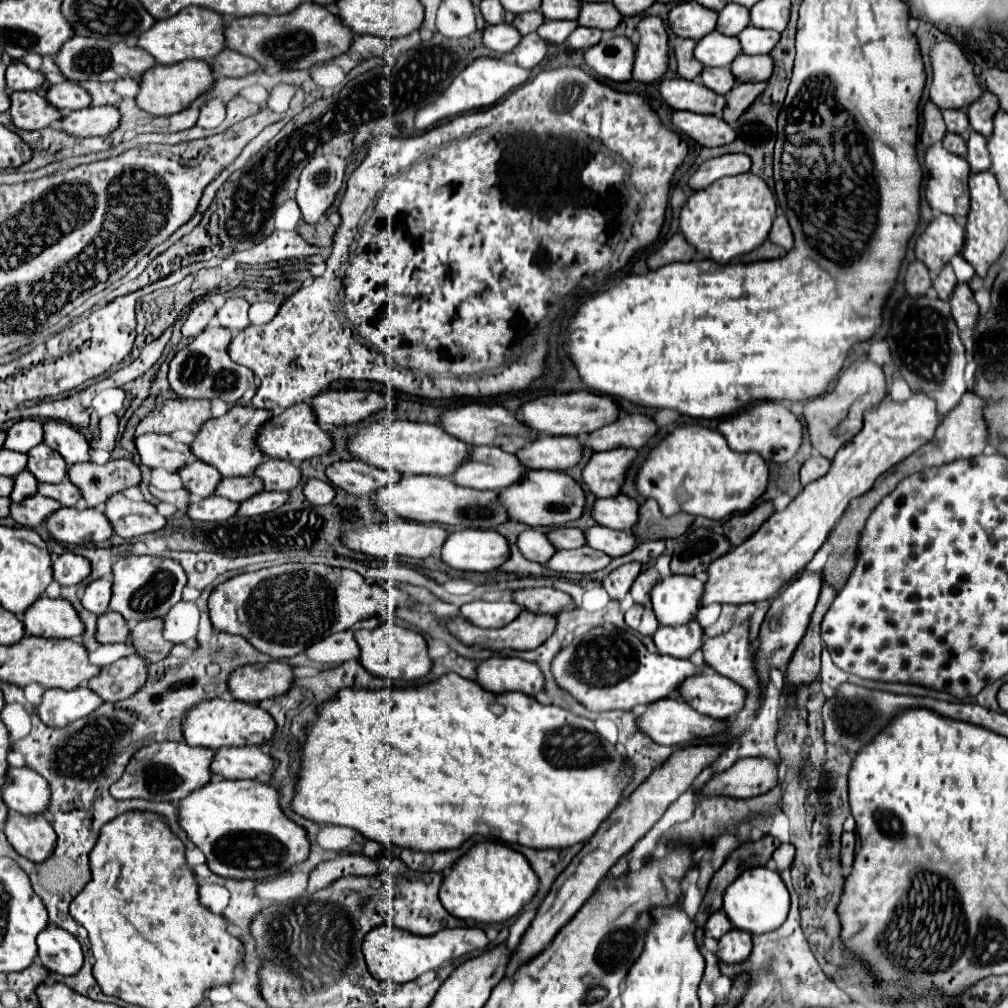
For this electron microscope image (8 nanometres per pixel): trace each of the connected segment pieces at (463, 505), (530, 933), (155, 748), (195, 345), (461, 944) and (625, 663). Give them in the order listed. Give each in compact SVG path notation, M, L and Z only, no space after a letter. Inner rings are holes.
M402 475L398 483L376 491L372 503L376 505L376 511L382 515L396 513L402 519L418 523L440 523L460 529L464 527L496 529L500 523L508 521L508 513L498 503L496 491L478 491L460 487L450 477L436 477L436 475L410 475L410 477Z
M710 745L686 747L686 749L674 751L674 755L662 767L658 767L628 799L624 799L610 813L610 817L600 825L600 829L594 833L594 837L584 845L584 849L572 859L572 863L554 881L550 893L542 901L530 927L522 935L520 943L514 947L510 965L520 967L520 965L528 963L532 957L540 955L544 951L544 947L548 947L552 943L552 939L566 925L566 921L570 921L574 917L574 913L578 913L578 909L588 901L588 897L594 893L596 885L608 873L608 869L622 855L626 855L638 839L642 839L654 827L654 823L664 815L668 805L672 801L676 801L684 791L690 789L690 785L700 775L700 771L708 763L712 763L720 755L720 751L722 751L720 747L710 747Z
M162 741L162 743L146 745L134 753L122 779L110 787L110 793L116 799L142 797L152 801L178 803L180 799L188 797L188 793L192 793L200 785L206 785L212 779L212 771L210 771L212 757L214 757L212 749L192 747L186 745L184 741Z
M206 327L190 345L180 349L174 359L170 361L170 371L168 371L168 381L172 391L178 397L184 399L214 399L220 397L226 403L236 403L248 387L254 387L254 373L244 367L234 363L228 357L228 343L232 341L232 331L224 327Z
M380 925L364 937L362 951L368 963L368 971L374 979L408 983L426 971L438 971L444 963L456 957L462 957L472 951L484 951L488 943L490 941L482 929L444 929L430 937L418 937L408 931L396 929L394 925Z
M594 627L588 633L576 635L574 641L554 657L552 673L556 683L586 709L602 713L612 709L632 711L672 697L688 677L700 675L702 671L690 659L650 653L628 629L606 631L604 627Z

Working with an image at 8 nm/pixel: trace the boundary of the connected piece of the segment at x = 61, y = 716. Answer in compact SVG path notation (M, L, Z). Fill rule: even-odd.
M88 685L72 691L48 689L42 695L40 705L36 707L36 715L40 717L40 721L44 721L44 725L52 729L62 729L64 725L70 725L72 721L96 711L102 703L102 697L88 689Z

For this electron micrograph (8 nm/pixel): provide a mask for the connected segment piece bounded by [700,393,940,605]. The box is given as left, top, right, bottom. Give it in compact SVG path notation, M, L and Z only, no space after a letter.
M912 393L902 403L884 397L880 405L866 409L862 431L848 445L838 449L824 477L808 483L786 509L776 511L752 537L708 565L708 581L704 583L700 605L740 605L776 597L780 587L800 573L822 547L850 501L872 489L874 481L892 465L912 455L920 445L932 441L938 425L940 413L936 401L924 393Z

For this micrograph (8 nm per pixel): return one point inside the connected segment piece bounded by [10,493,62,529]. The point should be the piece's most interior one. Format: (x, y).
(33, 510)

